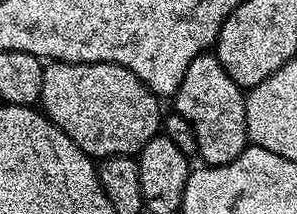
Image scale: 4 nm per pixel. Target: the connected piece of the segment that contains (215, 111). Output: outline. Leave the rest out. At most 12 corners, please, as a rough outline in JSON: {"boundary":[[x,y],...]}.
{"boundary":[[217,53],[196,56],[172,95],[197,157],[228,164],[248,145],[246,94]]}

